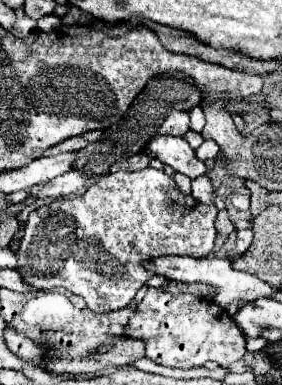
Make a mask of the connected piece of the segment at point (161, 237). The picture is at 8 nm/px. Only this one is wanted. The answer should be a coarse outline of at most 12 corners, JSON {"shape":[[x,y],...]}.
{"shape":[[159,169],[29,213],[17,269],[109,313],[165,255],[207,257],[217,207]]}

